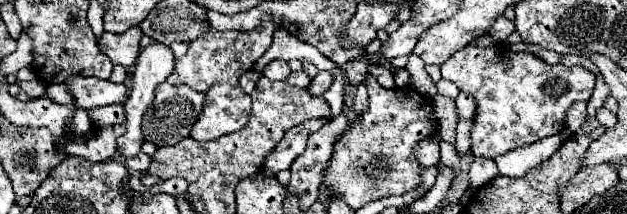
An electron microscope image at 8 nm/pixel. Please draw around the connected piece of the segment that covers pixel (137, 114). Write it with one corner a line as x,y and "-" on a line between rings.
154,43
154,45
148,45
142,49
140,57
138,57
138,63
136,63
136,69
134,69
134,79
132,79
132,93
130,97
126,99
124,103
124,111
126,111
126,133
122,137
118,137
118,153
122,157
134,157
140,153
142,145
144,145
144,137
142,137
142,117
144,113
148,111
148,107
152,105
154,101
154,89
166,81
166,77
172,73
174,69
174,55
170,51
168,45
162,45
162,43

